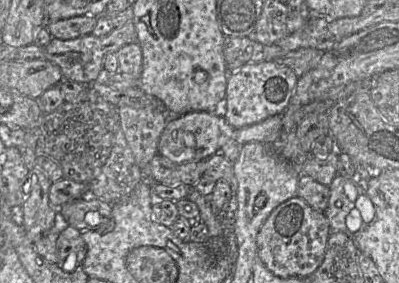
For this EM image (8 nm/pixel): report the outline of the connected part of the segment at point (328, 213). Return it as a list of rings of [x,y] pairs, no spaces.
[[[337,174],[331,184],[328,186],[330,197],[328,206],[324,214],[328,219],[331,232],[341,231],[353,239],[354,234],[350,234],[350,229],[346,225],[346,216],[351,209],[357,208],[355,203],[352,202],[344,193],[344,185],[351,184],[355,188],[355,192],[365,194],[365,188],[361,187],[352,178],[343,177]]]

